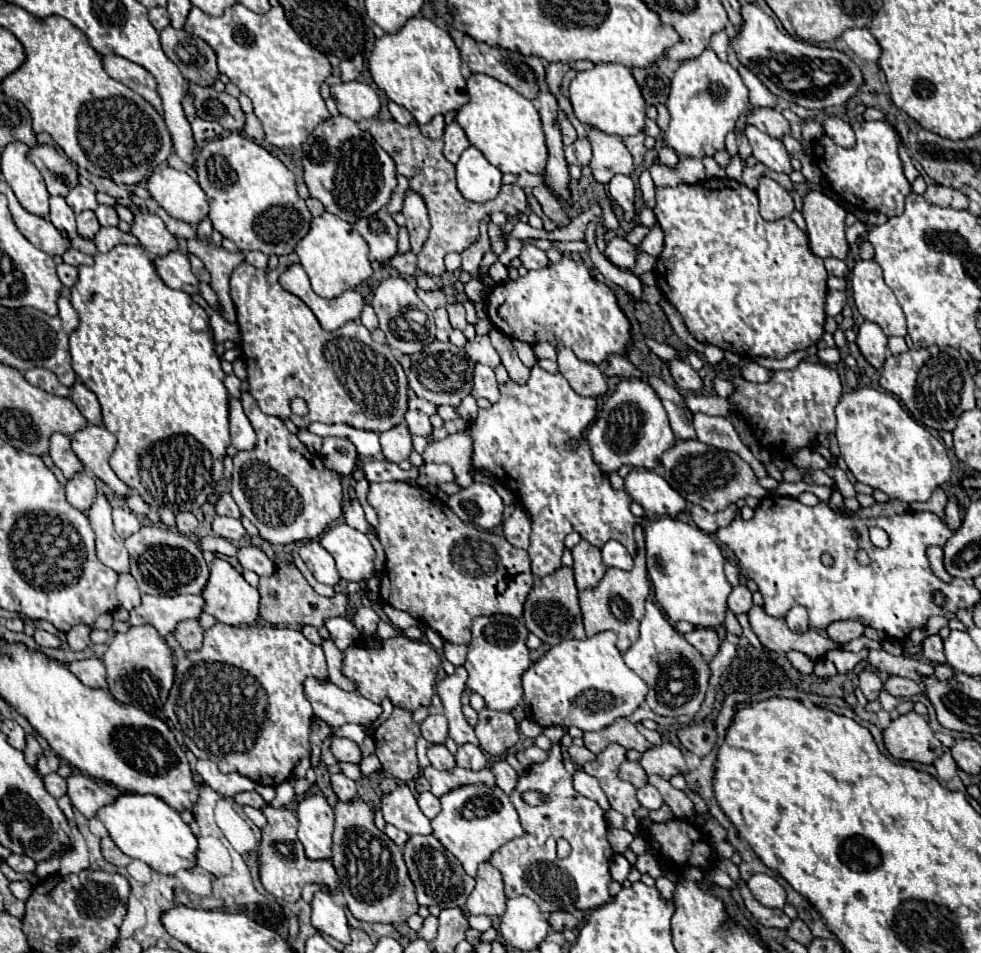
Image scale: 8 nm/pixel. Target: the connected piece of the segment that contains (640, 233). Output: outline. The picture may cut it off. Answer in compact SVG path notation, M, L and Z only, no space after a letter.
M638 224L634 226L630 233L626 234L626 239L629 242L634 242L634 245L638 246L650 230L651 227L647 228L643 227L641 224Z

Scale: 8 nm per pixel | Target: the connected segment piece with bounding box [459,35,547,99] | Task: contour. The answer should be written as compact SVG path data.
M463 35L463 43L461 43L459 51L461 51L463 63L469 67L471 73L483 73L483 75L495 77L497 81L501 81L501 83L509 85L511 89L515 89L517 93L521 93L525 99L535 99L537 93L541 91L541 87L547 87L547 83L545 83L545 67L541 63L541 59L539 59L539 77L537 77L537 69L531 67L531 63L533 63L531 57L527 59L527 57L523 57L519 53L513 53L509 49L479 43L469 35Z

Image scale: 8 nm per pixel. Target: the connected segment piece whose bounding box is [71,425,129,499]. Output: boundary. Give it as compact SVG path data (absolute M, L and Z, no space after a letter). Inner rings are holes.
M87 425L71 437L71 447L85 469L89 469L95 479L101 479L119 499L127 499L129 487L109 467L109 457L115 451L115 445L115 435L99 425Z

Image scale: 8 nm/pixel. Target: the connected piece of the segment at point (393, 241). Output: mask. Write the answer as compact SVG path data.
M381 209L369 217L357 219L355 229L367 241L371 249L369 253L371 261L381 261L381 259L395 255L399 227L393 221L393 217L387 213L387 209Z

